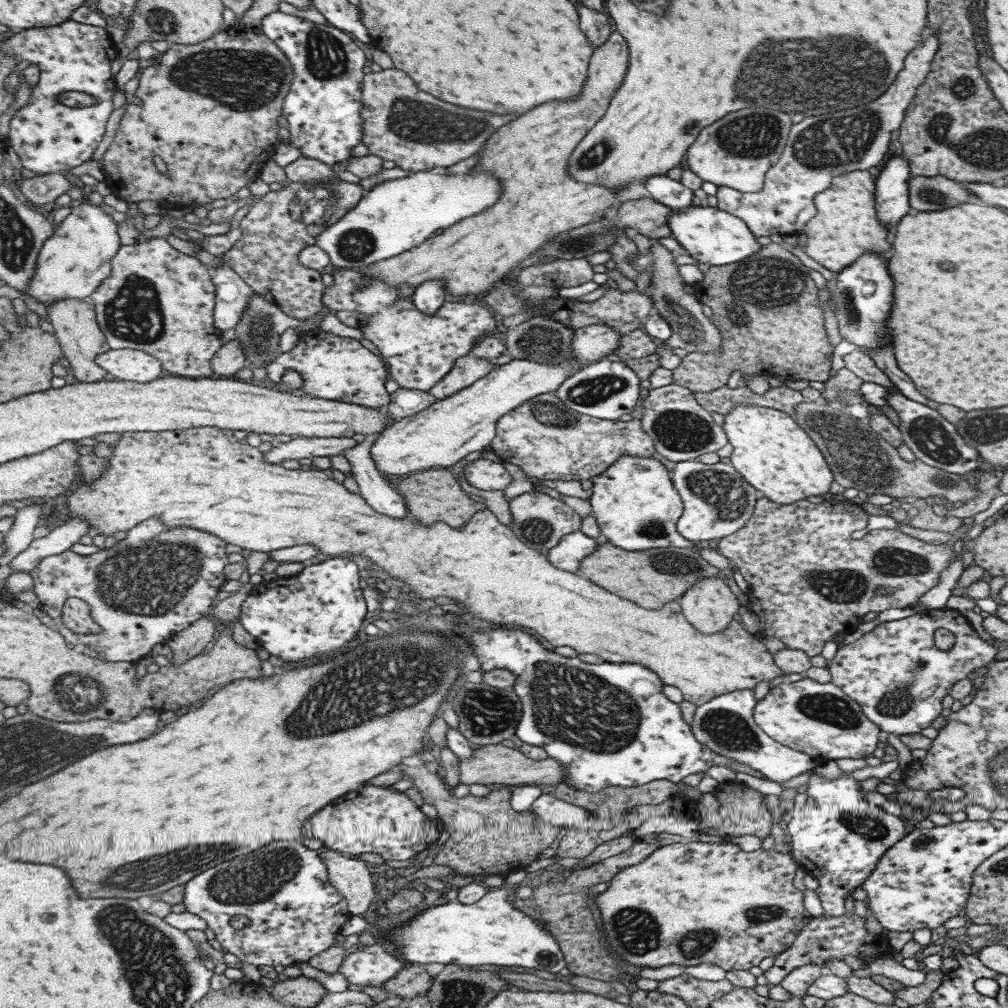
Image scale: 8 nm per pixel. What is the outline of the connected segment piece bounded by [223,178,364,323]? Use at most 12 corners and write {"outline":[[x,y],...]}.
{"outline":[[293,182],[254,203],[223,255],[303,323],[325,309],[299,255],[364,193]]}

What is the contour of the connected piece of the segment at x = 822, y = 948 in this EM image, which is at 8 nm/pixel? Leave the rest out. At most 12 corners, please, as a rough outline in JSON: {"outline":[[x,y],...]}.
{"outline":[[843,913],[812,918],[762,972],[780,984],[795,967],[888,952],[883,934]]}

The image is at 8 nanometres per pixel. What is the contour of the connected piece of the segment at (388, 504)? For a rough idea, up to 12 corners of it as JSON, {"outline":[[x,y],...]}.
{"outline":[[379,432],[343,450],[358,493],[390,518],[409,513],[402,496],[374,467],[370,444]]}

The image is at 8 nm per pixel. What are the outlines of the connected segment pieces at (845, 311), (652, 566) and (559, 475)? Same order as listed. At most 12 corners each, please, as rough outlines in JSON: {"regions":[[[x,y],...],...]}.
{"regions":[[[885,258],[834,275],[837,332],[863,353],[889,344]],[[601,539],[578,571],[649,610],[723,574],[693,549]],[[554,392],[494,424],[487,449],[535,488],[650,457],[637,419],[593,418]]]}

